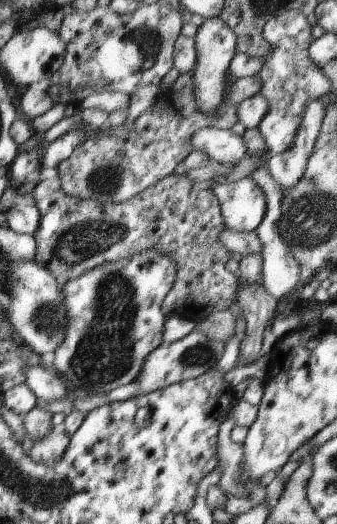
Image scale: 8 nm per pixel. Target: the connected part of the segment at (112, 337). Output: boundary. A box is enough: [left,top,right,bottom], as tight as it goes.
[47,251,177,395]

